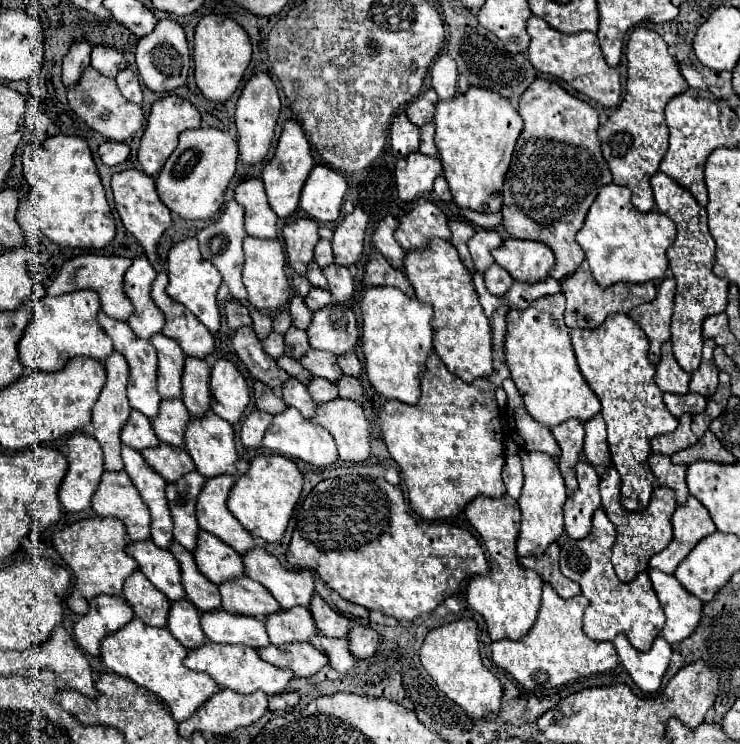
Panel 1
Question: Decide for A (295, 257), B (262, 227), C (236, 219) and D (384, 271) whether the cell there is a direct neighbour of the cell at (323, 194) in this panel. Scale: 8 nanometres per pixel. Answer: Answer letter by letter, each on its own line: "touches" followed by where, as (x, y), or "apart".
A: touches (314, 219)
B: apart
C: apart
D: apart

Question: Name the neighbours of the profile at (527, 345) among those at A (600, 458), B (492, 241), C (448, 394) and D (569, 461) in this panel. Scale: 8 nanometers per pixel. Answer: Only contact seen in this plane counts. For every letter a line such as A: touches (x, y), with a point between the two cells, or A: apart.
A: touches (592, 417)
B: apart
C: apart
D: touches (566, 420)

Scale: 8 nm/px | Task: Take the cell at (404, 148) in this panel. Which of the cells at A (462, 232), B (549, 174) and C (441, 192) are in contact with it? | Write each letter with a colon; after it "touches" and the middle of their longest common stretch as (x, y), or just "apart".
A: apart
B: apart
C: apart

